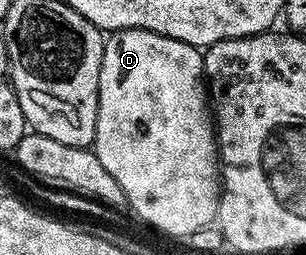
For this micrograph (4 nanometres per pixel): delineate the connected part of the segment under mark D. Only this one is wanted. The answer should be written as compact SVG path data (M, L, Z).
M122 28L120 32L110 33L103 45L103 57L101 58L99 109L97 110L97 126L95 127L93 151L101 162L101 166L105 166L105 170L109 170L109 174L113 174L113 178L117 178L117 186L121 186L129 208L132 208L145 223L152 224L157 231L164 232L167 236L186 238L195 231L212 227L219 215L221 161L217 147L213 109L209 103L209 89L203 75L203 58L200 49L193 47L192 44L186 44L180 40L174 40L168 36L150 32L144 28Z

